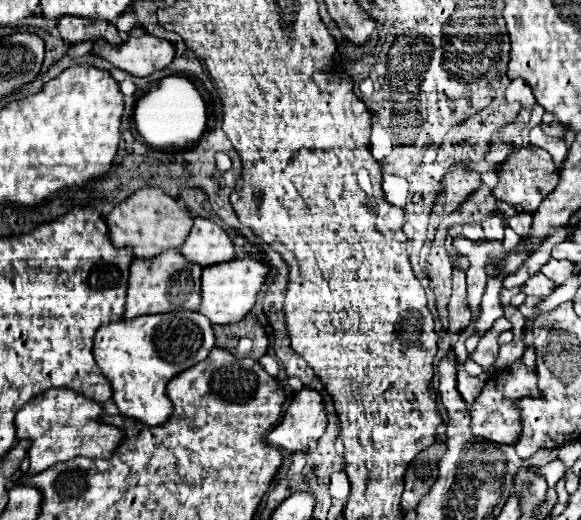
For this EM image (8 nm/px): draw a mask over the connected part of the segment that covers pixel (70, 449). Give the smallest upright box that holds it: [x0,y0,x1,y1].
[16,388,124,482]

